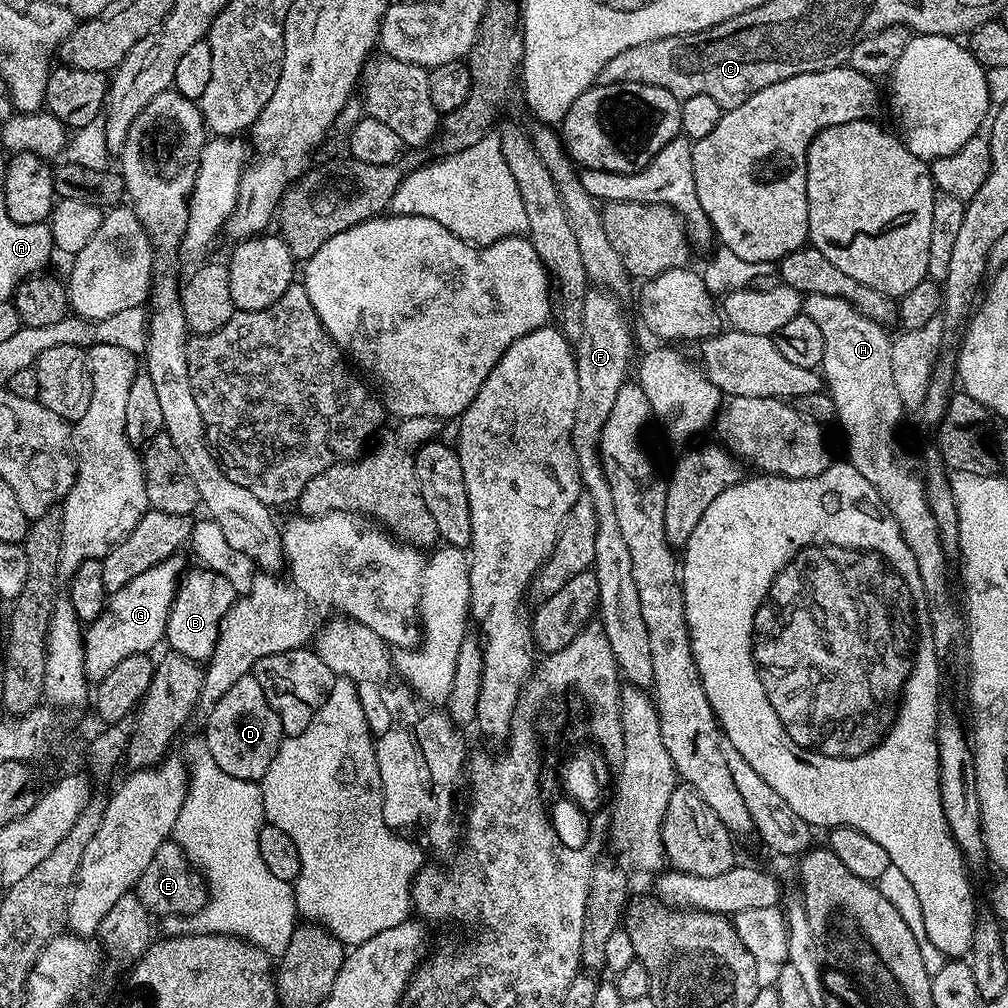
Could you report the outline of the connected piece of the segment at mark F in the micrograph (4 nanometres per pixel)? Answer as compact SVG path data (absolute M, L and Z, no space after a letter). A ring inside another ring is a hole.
M588 290L582 306L582 336L575 341L576 369L578 370L578 414L574 414L574 430L572 441L576 447L580 483L583 491L594 502L594 510L598 514L598 535L594 545L594 562L592 568L598 578L598 622L604 627L606 638L610 642L610 650L616 659L621 677L629 685L641 690L653 687L654 665L650 662L650 634L646 632L646 621L642 618L642 606L638 602L638 586L634 586L634 566L630 559L630 550L622 535L622 526L618 522L618 513L614 510L614 494L610 492L610 482L606 478L606 470L600 461L600 435L602 426L606 426L606 418L610 418L610 409L614 406L614 398L618 398L618 390L629 379L628 363L632 360L632 332L628 329L628 320L620 309L621 301L607 290Z

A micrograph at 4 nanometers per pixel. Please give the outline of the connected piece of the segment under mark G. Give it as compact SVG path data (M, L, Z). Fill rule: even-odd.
M177 554L158 562L158 566L150 566L150 570L138 574L134 582L128 582L122 590L111 593L100 617L84 628L84 669L89 681L106 678L122 658L130 658L130 654L151 653L152 647L165 639L164 631L176 589L186 572L182 557Z

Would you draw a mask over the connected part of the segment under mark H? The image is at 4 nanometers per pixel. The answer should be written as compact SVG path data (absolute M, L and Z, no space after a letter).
M809 295L803 301L802 312L822 330L822 343L826 346L822 378L836 407L838 425L844 431L847 463L852 464L854 470L874 486L874 490L878 490L882 502L886 502L886 510L894 514L894 522L898 522L902 538L913 551L918 572L922 574L934 630L934 646L937 652L947 654L955 646L956 639L959 636L961 639L966 620L957 597L955 600L948 589L950 557L944 553L938 522L934 522L934 514L926 498L921 469L916 469L911 454L896 437L896 427L906 415L906 409L894 387L894 369L890 366L892 340L884 333L887 332L885 325L876 324L850 302L837 296Z

